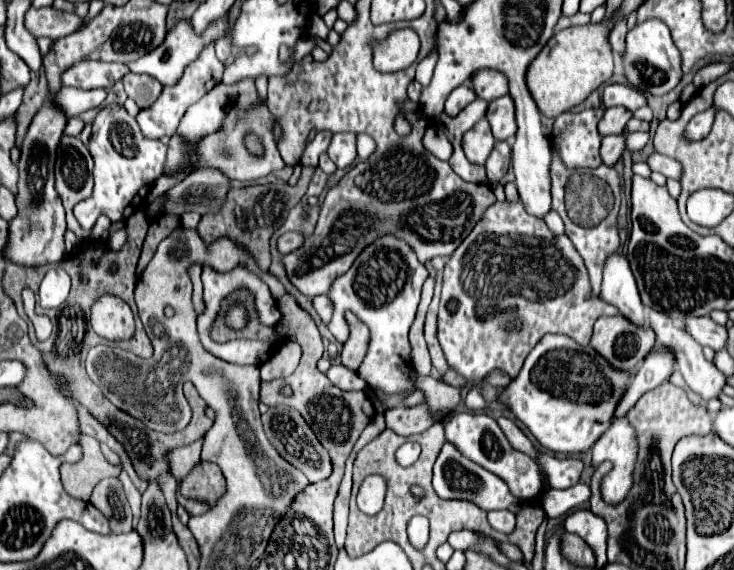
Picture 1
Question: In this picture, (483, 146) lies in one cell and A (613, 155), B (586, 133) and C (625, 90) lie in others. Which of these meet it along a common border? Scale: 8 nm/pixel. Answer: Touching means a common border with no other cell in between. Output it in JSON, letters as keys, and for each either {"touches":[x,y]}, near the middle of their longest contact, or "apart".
{"A":"apart","B":"apart","C":"apart"}

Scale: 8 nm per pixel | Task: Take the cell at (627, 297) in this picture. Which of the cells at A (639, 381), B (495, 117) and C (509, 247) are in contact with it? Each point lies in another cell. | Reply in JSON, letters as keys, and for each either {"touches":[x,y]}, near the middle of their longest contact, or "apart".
{"A":"apart","B":"apart","C":{"touches":[609,304]}}

